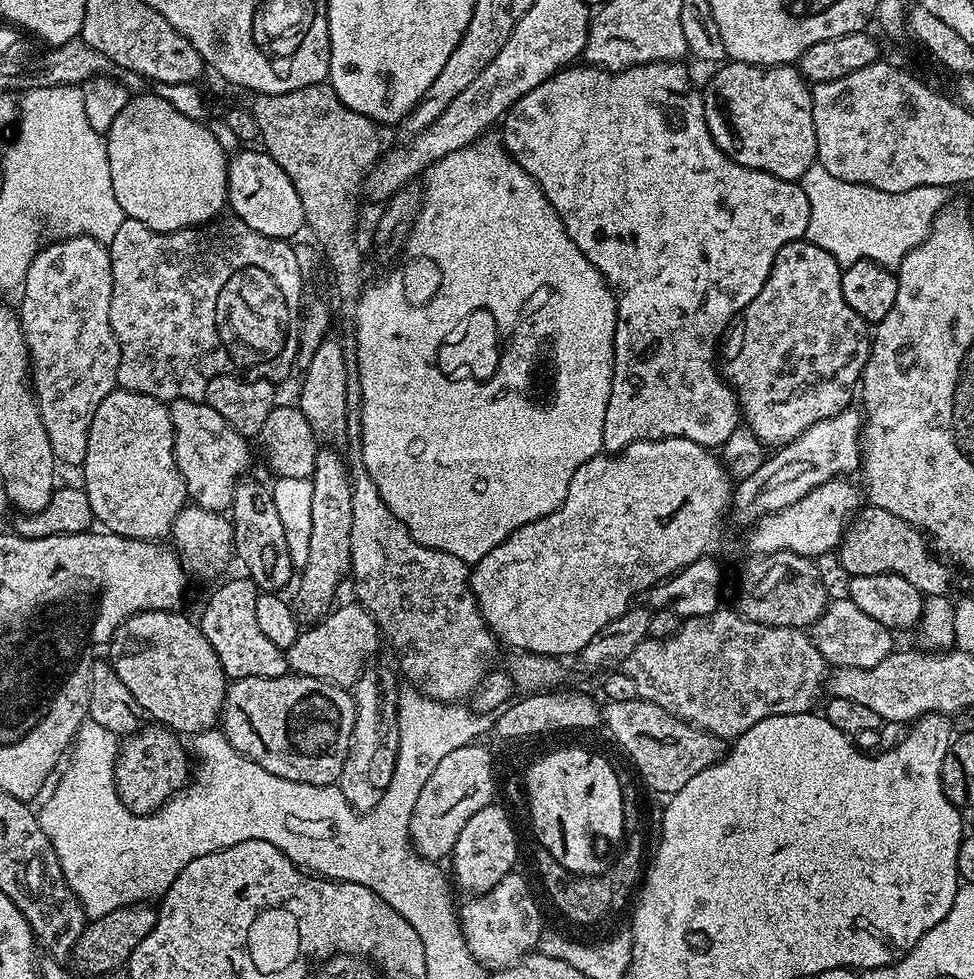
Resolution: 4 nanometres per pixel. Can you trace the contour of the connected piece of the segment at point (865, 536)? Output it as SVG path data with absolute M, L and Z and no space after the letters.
M875 506L861 507L848 527L844 529L838 555L842 566L846 566L846 570L851 576L858 574L898 574L902 578L906 578L906 582L910 582L910 586L923 592L925 597L948 596L951 593L953 569L935 551L930 550L929 541L920 529L915 528L910 522L898 518L898 514L890 514L890 510L882 510Z

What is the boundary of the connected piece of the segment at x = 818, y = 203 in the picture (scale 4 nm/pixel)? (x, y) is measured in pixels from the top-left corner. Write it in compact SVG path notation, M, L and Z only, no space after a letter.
M814 163L799 181L806 190L806 198L810 198L810 222L804 231L805 237L826 254L830 254L841 266L847 266L859 260L873 260L875 264L898 266L914 246L918 246L928 237L934 218L950 202L949 189L942 186L918 186L905 192L883 192L874 190L865 184L851 184L834 178L828 173L826 166Z

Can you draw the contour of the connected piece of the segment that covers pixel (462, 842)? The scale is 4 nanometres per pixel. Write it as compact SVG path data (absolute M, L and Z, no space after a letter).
M496 802L487 804L482 810L478 810L478 814L474 814L474 818L470 818L470 822L466 822L466 826L462 826L462 834L458 834L458 842L450 857L452 872L460 879L461 886L473 888L476 891L473 893L476 894L483 894L498 886L502 878L509 876L515 869L512 867L516 864L516 828L512 825L507 810L499 808L498 804Z

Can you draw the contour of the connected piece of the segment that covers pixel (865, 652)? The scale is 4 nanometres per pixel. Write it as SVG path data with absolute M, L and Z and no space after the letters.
M850 599L831 601L815 624L811 625L810 635L814 646L818 646L829 665L837 667L873 668L894 651L890 629L882 626L882 622L874 622L874 618L858 610Z

